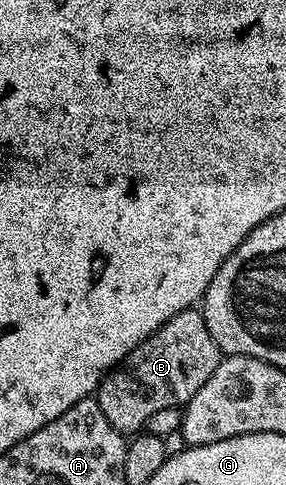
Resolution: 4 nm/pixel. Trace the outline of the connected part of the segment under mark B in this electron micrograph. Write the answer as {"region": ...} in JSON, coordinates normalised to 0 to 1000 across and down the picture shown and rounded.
{"region":[[[689,635],[629,641],[629,649],[601,649],[587,666],[573,666],[503,707],[490,707],[437,740],[360,777],[336,804],[336,825],[350,847],[364,847],[364,864],[406,880],[430,897],[469,897],[507,887],[510,868],[545,856],[545,847],[573,847],[573,839],[605,843],[647,837],[654,827],[741,781],[741,765],[780,740],[780,726],[741,699],[727,674],[713,666],[703,643]]]}

